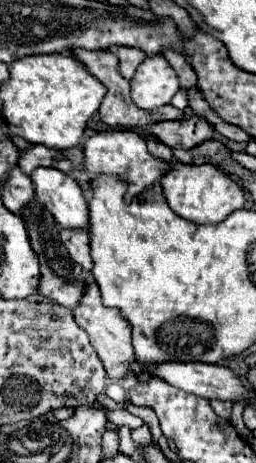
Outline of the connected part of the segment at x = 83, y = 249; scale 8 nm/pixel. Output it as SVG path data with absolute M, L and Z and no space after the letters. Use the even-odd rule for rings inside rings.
M60 229L60 241L76 263L80 263L86 271L92 269L92 259L88 249L90 237L86 229Z

